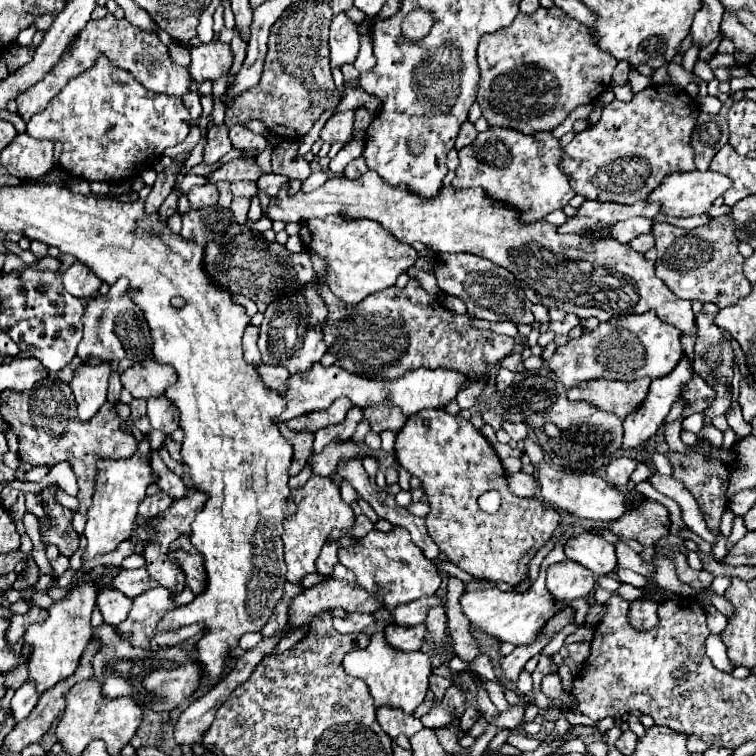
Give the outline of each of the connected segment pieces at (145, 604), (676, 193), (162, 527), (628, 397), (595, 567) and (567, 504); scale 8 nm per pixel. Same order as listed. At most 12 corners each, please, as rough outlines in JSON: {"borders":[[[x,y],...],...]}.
{"borders":[[[158,586],[134,598],[116,628],[132,646],[150,646],[166,612],[194,600],[190,588]],[[674,172],[648,196],[666,216],[700,216],[732,182]],[[190,492],[162,514],[158,536],[162,550],[180,536],[190,536],[194,516],[208,496]],[[586,380],[568,390],[586,400],[624,420],[650,380]],[[592,532],[566,542],[566,556],[610,574],[618,566],[614,544]],[[524,438],[538,468],[542,498],[594,524],[618,520],[630,498],[594,474],[564,474],[542,460]]]}

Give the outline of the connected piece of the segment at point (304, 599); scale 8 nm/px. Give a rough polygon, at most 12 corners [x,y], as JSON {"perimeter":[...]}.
{"perimeter":[[330,576],[294,598],[290,626],[318,612],[344,608],[366,614],[382,598],[344,578]]}

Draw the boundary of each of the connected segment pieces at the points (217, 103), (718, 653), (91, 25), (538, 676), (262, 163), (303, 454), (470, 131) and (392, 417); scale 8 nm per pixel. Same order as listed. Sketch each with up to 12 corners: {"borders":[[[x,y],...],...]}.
{"borders":[[[213,97],[212,115],[215,124],[223,124],[226,106]],[[718,634],[708,636],[706,654],[712,664],[726,674],[732,666],[726,660],[726,648]],[[90,20],[60,62],[16,96],[24,122],[46,108],[98,56],[152,92],[178,96],[190,72],[156,34]],[[542,656],[532,672],[532,692],[540,692],[546,674],[556,672],[552,656]],[[268,144],[256,158],[263,174],[272,173],[271,155],[274,147]],[[278,424],[294,448],[290,474],[296,476],[312,456],[312,432],[292,432]],[[470,122],[460,128],[454,148],[462,150],[476,138],[476,130]],[[366,408],[376,434],[398,432],[406,418],[400,408]]]}

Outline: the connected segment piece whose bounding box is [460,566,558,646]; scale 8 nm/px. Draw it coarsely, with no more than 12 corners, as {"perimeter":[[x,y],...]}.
{"perimeter":[[546,568],[524,594],[466,592],[472,628],[532,644],[558,614]]}

